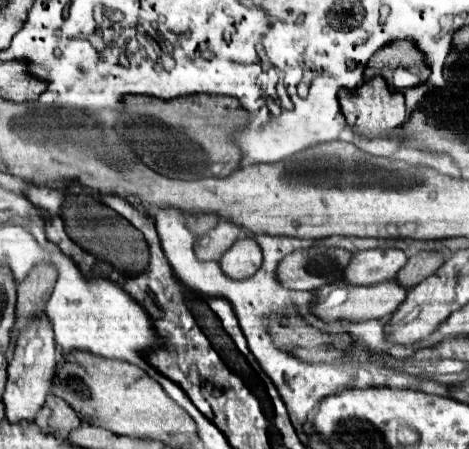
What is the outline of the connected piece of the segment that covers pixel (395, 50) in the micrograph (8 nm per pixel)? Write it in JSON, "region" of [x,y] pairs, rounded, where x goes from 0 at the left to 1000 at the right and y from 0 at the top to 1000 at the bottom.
{"region":[[[838,94],[834,102],[821,102],[817,111],[800,116],[795,129],[787,129],[778,156],[774,156],[774,178],[791,178],[800,169],[817,169],[825,187],[834,187],[834,169],[838,156],[859,147],[872,160],[881,160],[893,183],[906,183],[915,169],[910,147],[902,147],[902,125],[893,120],[893,111],[885,111],[876,102],[876,94]]]}

